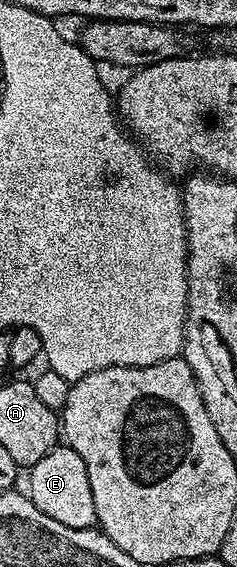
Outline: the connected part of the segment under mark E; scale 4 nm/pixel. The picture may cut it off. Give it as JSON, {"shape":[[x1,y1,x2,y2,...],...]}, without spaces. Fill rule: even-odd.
{"shape":[[59,444,40,463,29,466,30,489,28,496,30,501,48,519,56,519,56,523,64,523,64,527,73,529,95,528,98,516,96,515,96,503,92,503,92,483,88,483,88,471,84,468,84,459,76,455,76,451,69,445]]}

